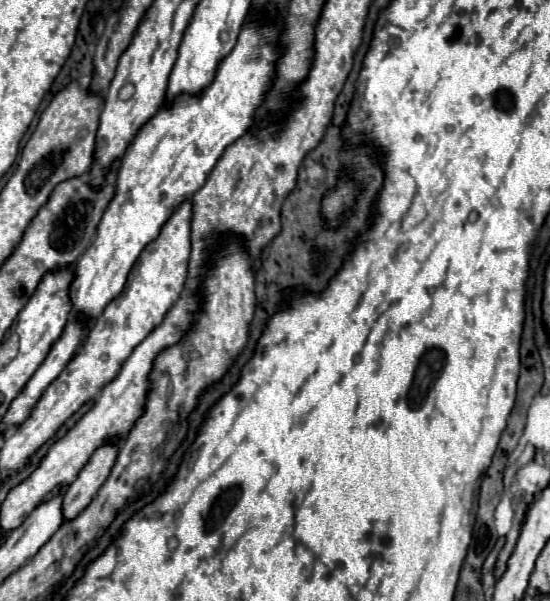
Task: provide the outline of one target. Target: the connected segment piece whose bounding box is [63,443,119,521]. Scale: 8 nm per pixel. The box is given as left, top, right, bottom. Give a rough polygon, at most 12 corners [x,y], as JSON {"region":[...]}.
{"region":[[99,447],[63,495],[65,521],[93,501],[117,459]]}

